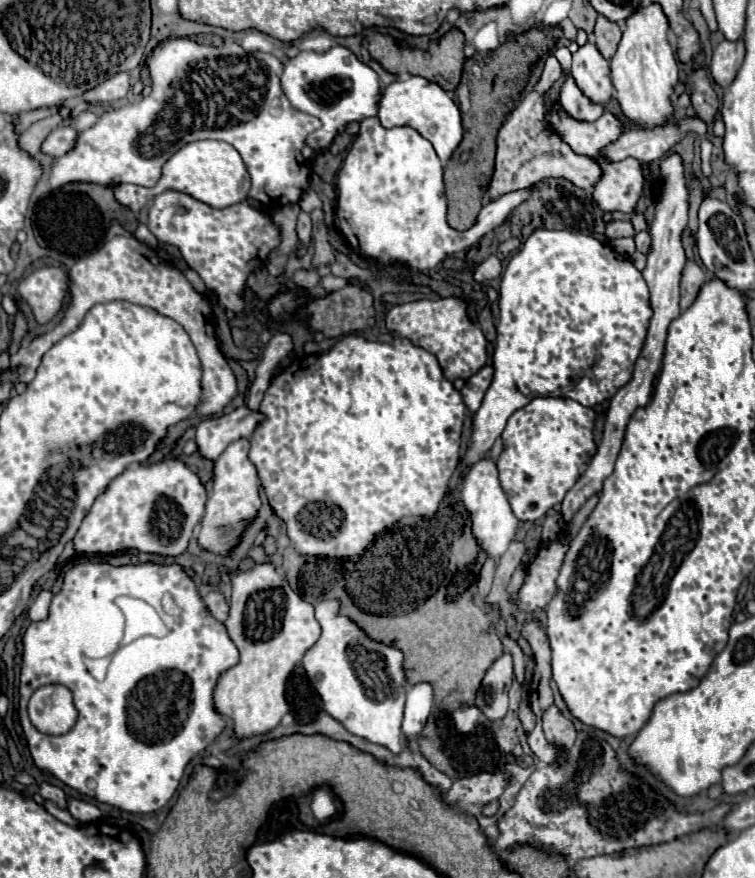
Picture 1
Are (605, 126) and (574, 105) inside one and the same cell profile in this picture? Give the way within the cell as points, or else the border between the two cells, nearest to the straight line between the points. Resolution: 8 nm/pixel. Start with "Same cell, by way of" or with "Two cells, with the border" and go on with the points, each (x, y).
Two cells, with the border (558, 103), (563, 107), (563, 110), (569, 116), (571, 116), (571, 118), (573, 118), (573, 120), (593, 123), (596, 122), (604, 113)

